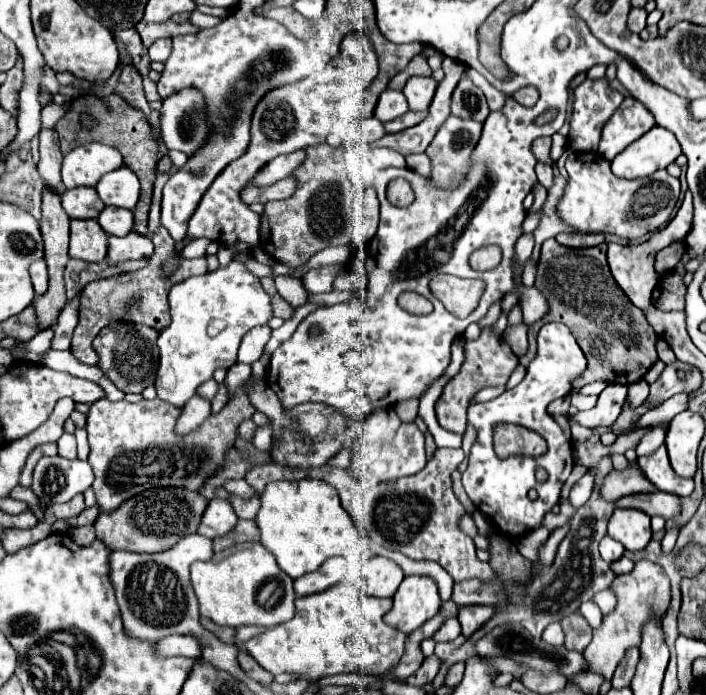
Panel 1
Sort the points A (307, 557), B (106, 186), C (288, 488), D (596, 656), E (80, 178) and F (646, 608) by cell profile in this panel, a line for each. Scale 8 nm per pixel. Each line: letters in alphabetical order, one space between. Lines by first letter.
A C
B
D F
E

